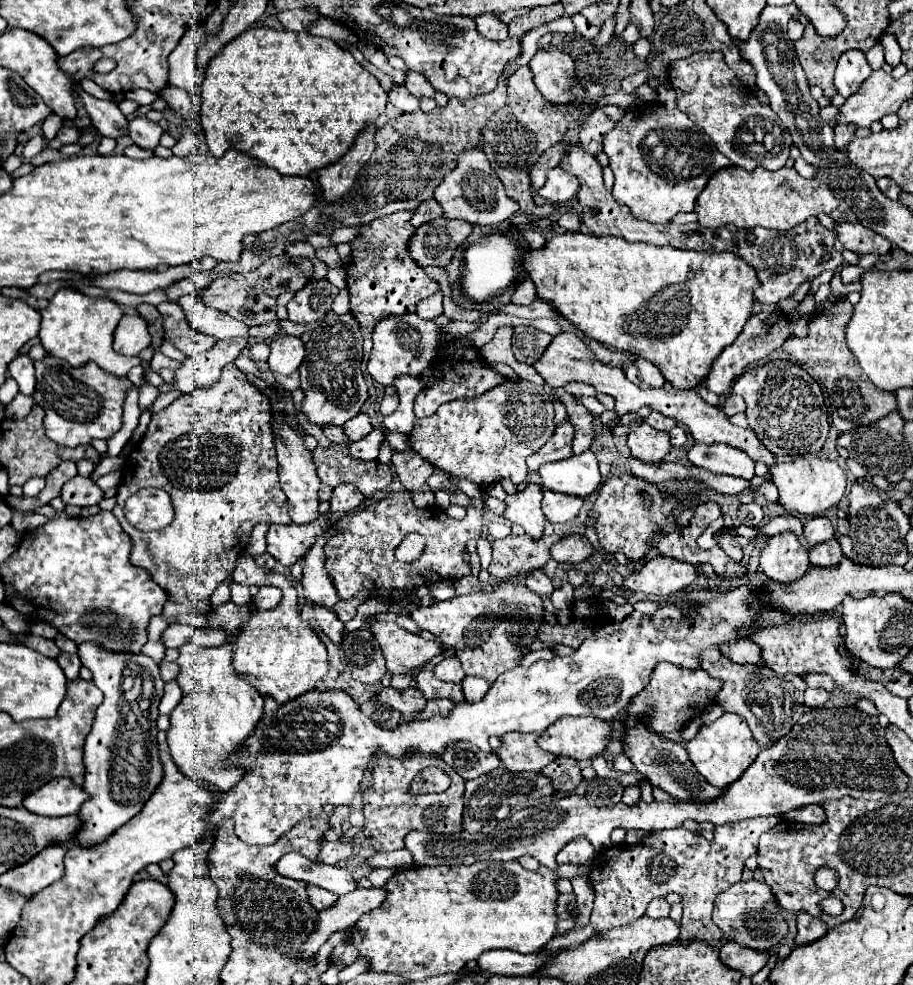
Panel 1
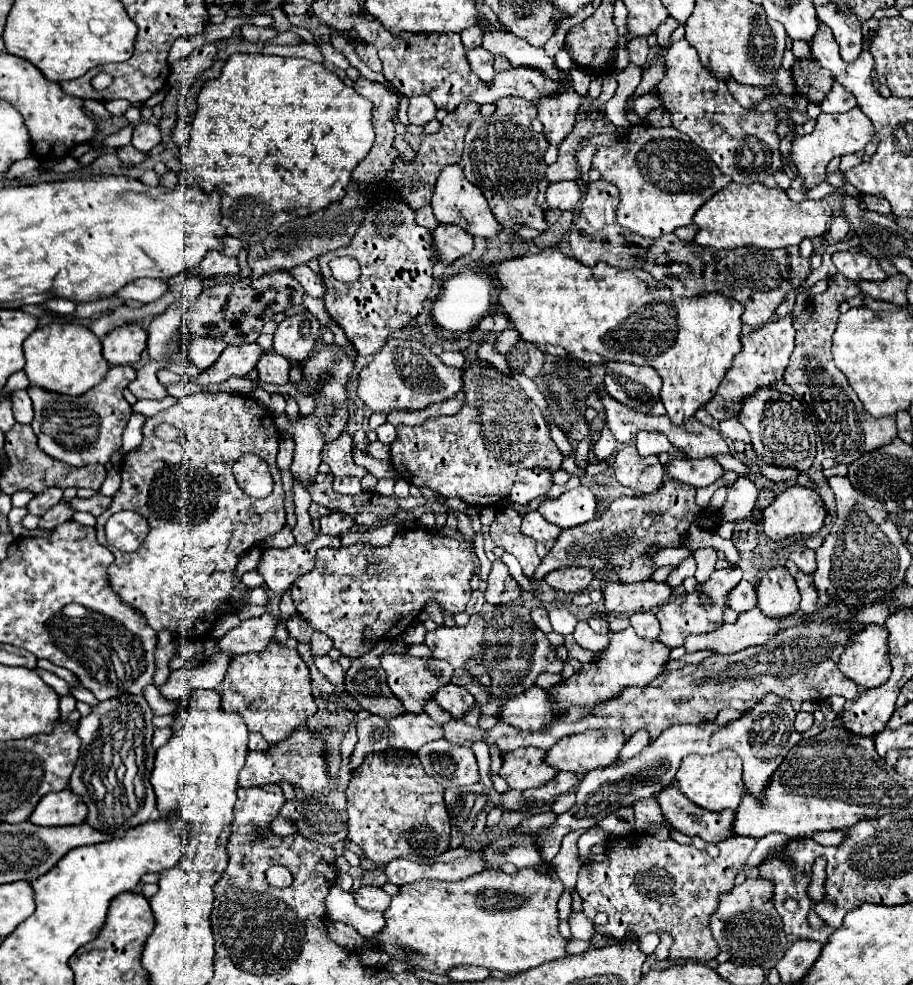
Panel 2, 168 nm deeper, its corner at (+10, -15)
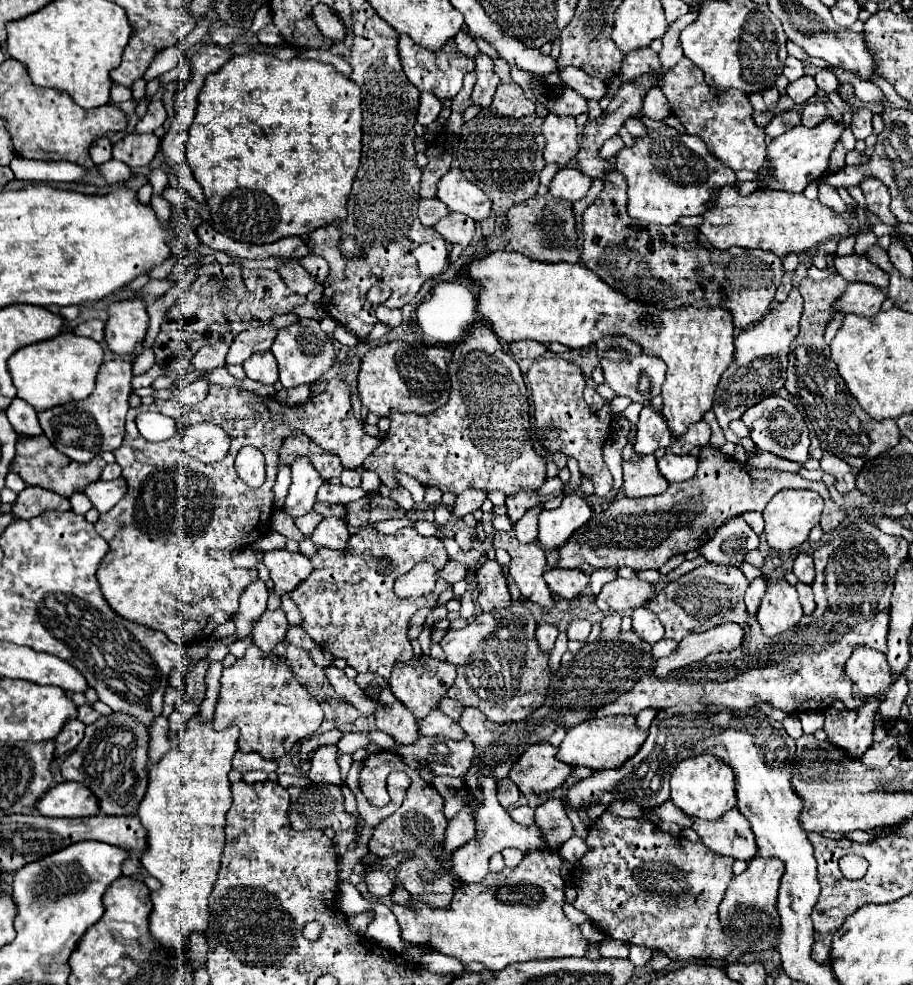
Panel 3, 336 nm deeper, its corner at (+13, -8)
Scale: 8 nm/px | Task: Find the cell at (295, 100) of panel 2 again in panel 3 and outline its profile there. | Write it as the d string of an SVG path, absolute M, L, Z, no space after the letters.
M246 53L246 55L236 55L230 61L222 65L216 73L208 75L204 81L204 87L198 95L198 107L196 107L196 117L190 125L190 137L186 141L186 161L192 169L194 179L200 183L206 205L210 207L212 215L212 227L238 241L238 243L250 243L250 245L266 245L266 243L276 243L282 237L288 235L310 235L318 227L326 227L334 221L340 221L346 217L346 201L352 189L352 181L356 177L358 165L360 165L360 153L362 153L362 113L360 113L360 87L346 79L342 73L338 73L332 65L322 63L322 61L312 61L312 59L292 59L292 61L280 61L274 55L266 53Z

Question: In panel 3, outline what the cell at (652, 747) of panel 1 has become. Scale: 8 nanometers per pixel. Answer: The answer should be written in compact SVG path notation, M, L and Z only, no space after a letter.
M730 809L718 821L694 821L692 827L700 835L700 841L718 855L748 863L758 853L750 823L738 813L738 809Z

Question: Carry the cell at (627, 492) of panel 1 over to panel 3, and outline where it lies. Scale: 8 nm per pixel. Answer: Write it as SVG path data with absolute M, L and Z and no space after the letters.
M754 579L752 583L750 583L750 587L748 587L748 591L746 591L746 609L748 609L748 613L750 615L756 615L756 611L758 611L758 607L760 607L760 601L762 601L762 597L766 595L766 579Z

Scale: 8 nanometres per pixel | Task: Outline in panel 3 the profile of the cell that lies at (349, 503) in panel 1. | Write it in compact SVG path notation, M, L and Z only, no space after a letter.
M326 517L318 527L316 531L312 533L312 543L314 545L322 545L322 547L328 547L328 549L334 549L334 551L344 551L348 545L348 527L342 519L338 517Z

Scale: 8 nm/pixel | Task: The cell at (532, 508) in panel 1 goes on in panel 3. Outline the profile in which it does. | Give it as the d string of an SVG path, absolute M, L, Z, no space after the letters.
M496 531L492 543L494 547L502 547L510 553L512 561L508 565L508 571L520 593L548 613L556 603L542 577L546 567L544 551L534 543L522 545L520 541L516 541L512 531Z

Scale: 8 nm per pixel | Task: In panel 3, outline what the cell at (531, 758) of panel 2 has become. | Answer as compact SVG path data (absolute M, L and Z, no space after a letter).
M550 743L532 745L524 751L524 755L514 763L510 771L510 779L522 793L550 793L560 789L566 779L572 775L574 767L558 761L558 747Z

